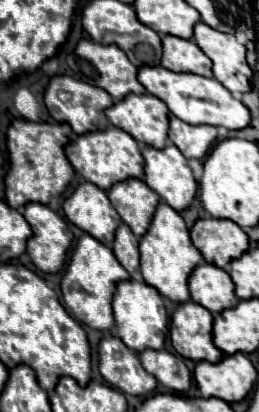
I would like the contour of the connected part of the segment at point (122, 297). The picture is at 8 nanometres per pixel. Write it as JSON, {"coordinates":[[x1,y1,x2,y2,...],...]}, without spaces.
{"coordinates":[[134,279,118,283,116,295,112,299,112,309,114,309,114,319,116,319,116,333,126,343,126,347,138,353,144,349,164,347,166,335,168,335,168,313,166,313,160,293,154,287,146,283,138,283]]}

